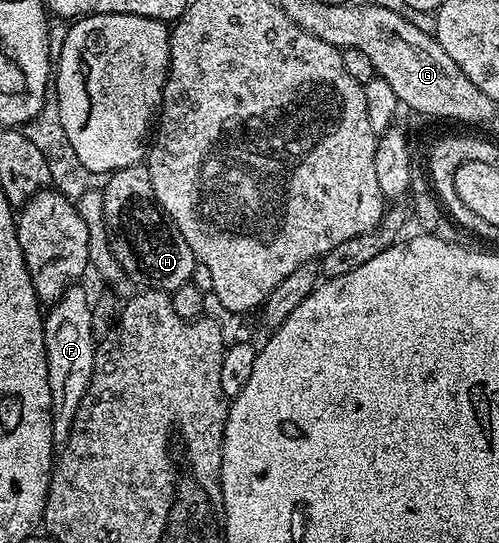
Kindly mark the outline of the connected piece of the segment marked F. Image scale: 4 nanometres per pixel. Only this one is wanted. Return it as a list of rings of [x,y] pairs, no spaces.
[[[73,282],[60,294],[60,300],[54,302],[44,318],[44,349],[46,350],[46,374],[50,382],[50,406],[52,407],[52,443],[63,446],[70,434],[70,426],[74,426],[74,414],[78,414],[78,406],[86,394],[86,386],[90,386],[90,378],[94,370],[94,354],[98,338],[92,332],[92,305],[88,300],[88,292],[83,283]]]

